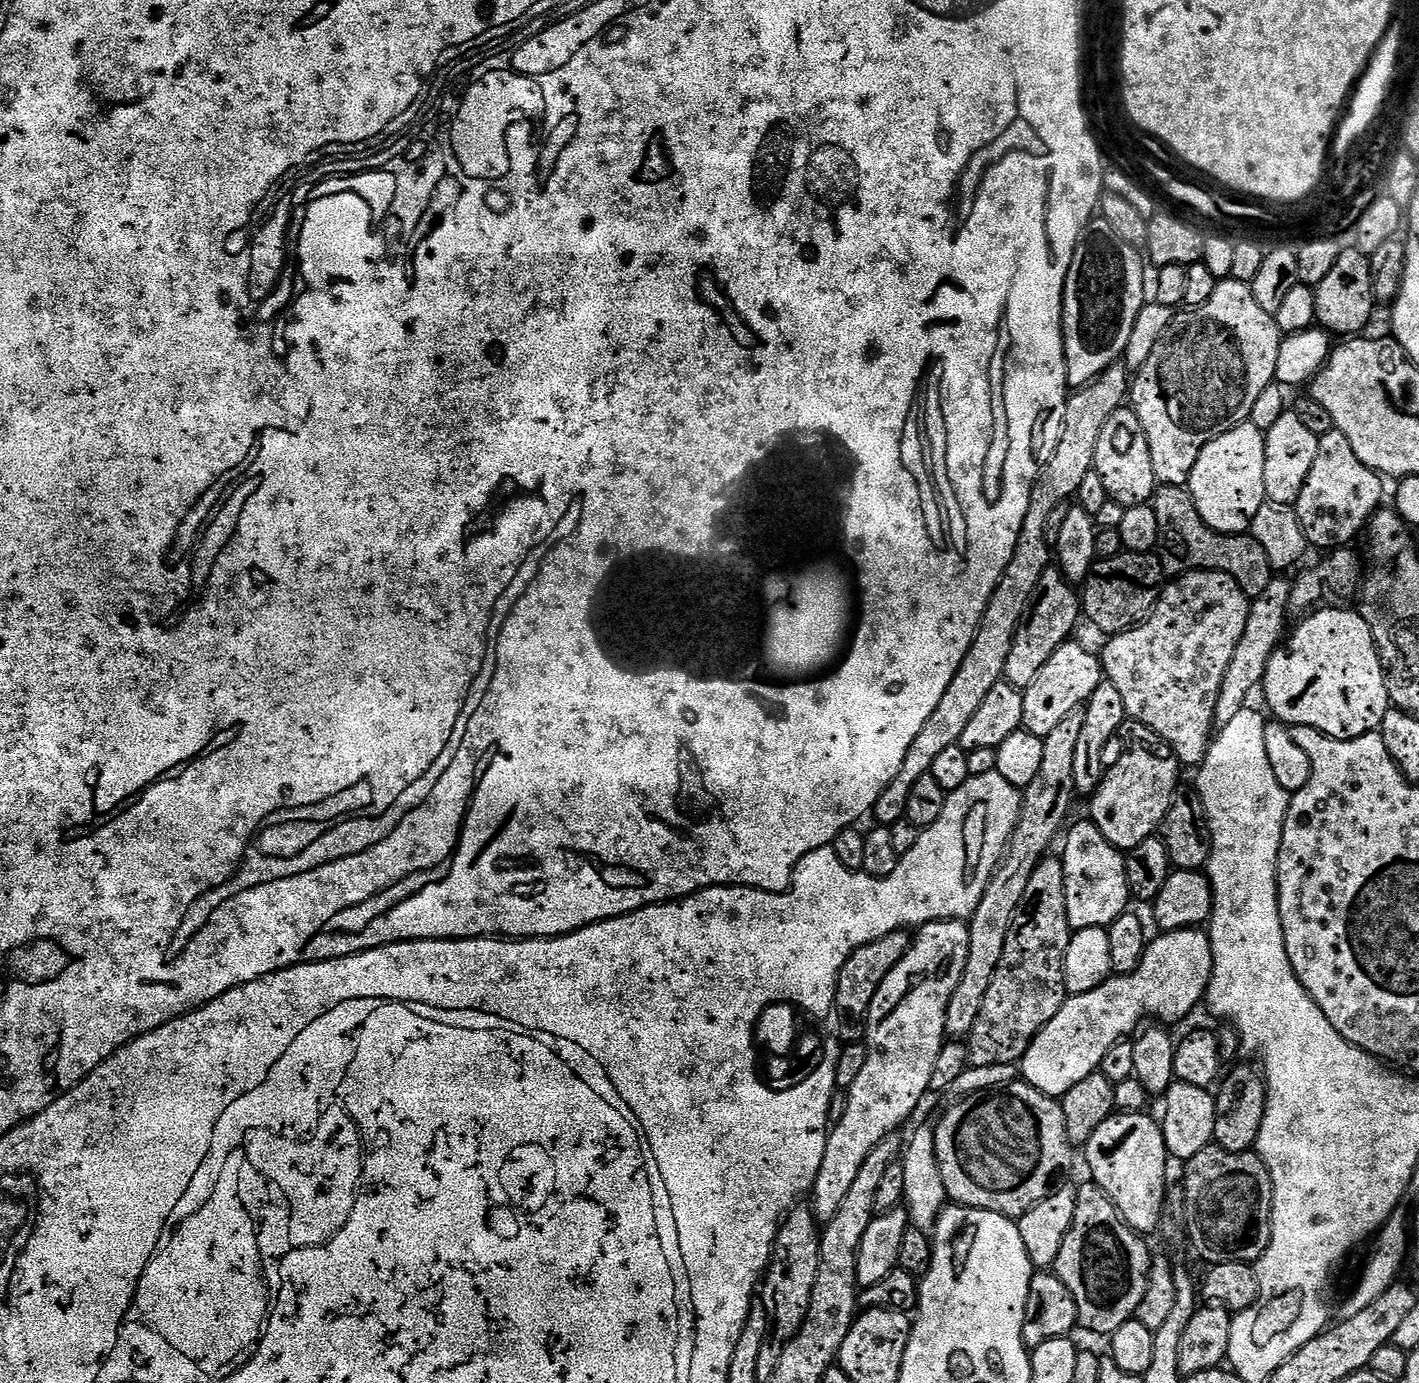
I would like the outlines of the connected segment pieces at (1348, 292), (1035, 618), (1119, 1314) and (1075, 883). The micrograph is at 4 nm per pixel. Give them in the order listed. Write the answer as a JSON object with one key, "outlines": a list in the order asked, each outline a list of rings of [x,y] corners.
{"outlines":[[[[1345,247],[1338,254],[1338,262],[1330,269],[1330,274],[1315,285],[1316,289],[1316,324],[1323,331],[1336,338],[1352,338],[1372,320],[1372,307],[1378,301],[1372,294],[1372,261],[1358,250]]],[[[1049,566],[1042,578],[1038,578],[1032,603],[1028,605],[1027,613],[1014,634],[1010,658],[1006,658],[1004,680],[1018,689],[1028,688],[1038,675],[1038,670],[1042,670],[1042,666],[1050,662],[1050,654],[1054,654],[1058,646],[1069,643],[1081,619],[1082,600],[1077,589],[1069,584],[1068,579],[1060,573],[1059,567]]],[[[1085,1182],[1077,1187],[1078,1206],[1074,1206],[1074,1222],[1062,1242],[1062,1250],[1058,1250],[1058,1258],[1054,1271],[1060,1281],[1074,1294],[1074,1302],[1078,1306],[1079,1323],[1085,1324],[1092,1332],[1104,1338],[1111,1337],[1126,1321],[1133,1319],[1146,1294],[1148,1275],[1152,1265],[1153,1253],[1144,1245],[1145,1237],[1132,1231],[1132,1227],[1118,1214],[1114,1202],[1102,1189],[1094,1183]]],[[[1091,819],[1080,820],[1064,840],[1064,885],[1066,886],[1066,918],[1073,930],[1107,928],[1129,911],[1130,897],[1126,882],[1125,853],[1115,848]]]]}

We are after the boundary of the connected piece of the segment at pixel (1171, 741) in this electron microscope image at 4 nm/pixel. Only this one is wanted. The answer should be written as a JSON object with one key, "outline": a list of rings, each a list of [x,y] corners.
{"outline":[[[1185,572],[1165,583],[1151,614],[1142,624],[1127,632],[1117,632],[1109,639],[1102,655],[1102,667],[1107,683],[1113,684],[1122,694],[1128,716],[1142,722],[1160,740],[1172,747],[1181,765],[1199,766],[1204,763],[1208,746],[1214,739],[1214,721],[1218,706],[1218,690],[1226,678],[1226,666],[1234,658],[1234,650],[1246,630],[1250,597],[1230,578],[1221,572]]]}

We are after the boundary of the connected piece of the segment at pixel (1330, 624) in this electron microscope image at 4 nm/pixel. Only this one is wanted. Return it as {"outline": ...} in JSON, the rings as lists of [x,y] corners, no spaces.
{"outline":[[[1324,606],[1319,610],[1313,611],[1311,614],[1305,615],[1304,620],[1296,629],[1291,629],[1290,635],[1283,641],[1281,647],[1276,649],[1276,653],[1270,658],[1270,662],[1266,666],[1266,674],[1264,675],[1264,683],[1262,685],[1262,693],[1264,692],[1264,700],[1268,703],[1267,711],[1273,712],[1275,719],[1279,723],[1289,726],[1301,724],[1302,726],[1310,726],[1314,730],[1318,730],[1322,734],[1331,736],[1334,740],[1349,740],[1350,738],[1358,738],[1367,732],[1375,732],[1379,729],[1384,715],[1387,714],[1390,707],[1388,699],[1388,687],[1386,686],[1386,678],[1384,677],[1384,667],[1380,661],[1380,655],[1376,649],[1376,643],[1372,637],[1370,626],[1360,615],[1359,611],[1348,609],[1348,606]]]}

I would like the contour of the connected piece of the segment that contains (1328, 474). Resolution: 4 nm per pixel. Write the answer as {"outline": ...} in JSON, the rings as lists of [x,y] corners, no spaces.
{"outline":[[[1333,430],[1320,437],[1314,467],[1310,469],[1306,486],[1302,486],[1302,494],[1298,494],[1298,502],[1294,505],[1309,545],[1323,550],[1351,545],[1351,540],[1367,529],[1368,521],[1385,503],[1383,483],[1380,473],[1370,470],[1370,466],[1354,454],[1354,446],[1350,446],[1346,434]]]}

